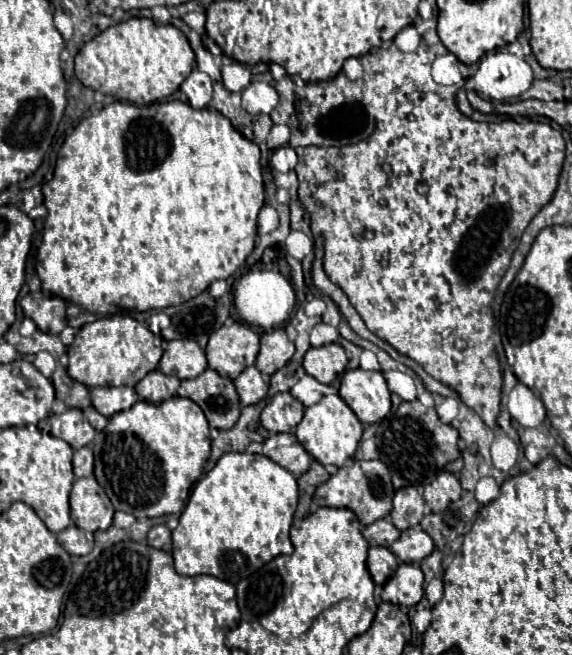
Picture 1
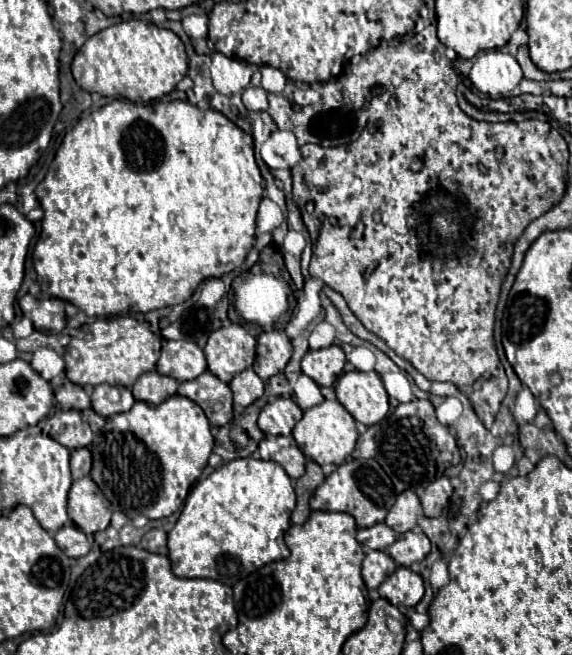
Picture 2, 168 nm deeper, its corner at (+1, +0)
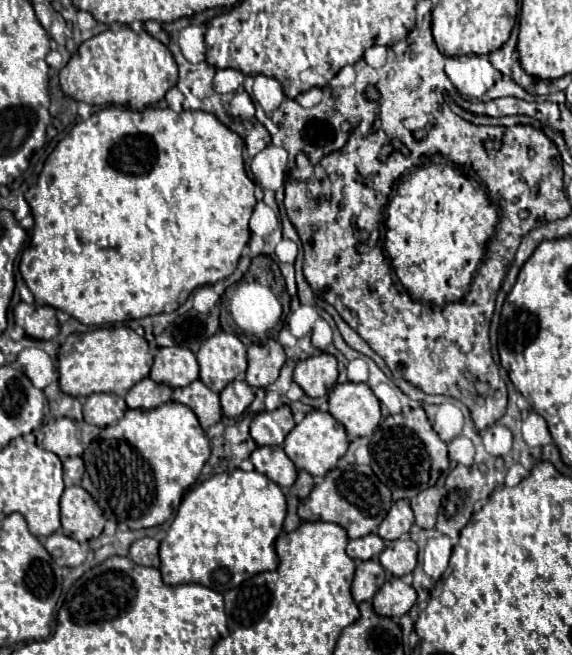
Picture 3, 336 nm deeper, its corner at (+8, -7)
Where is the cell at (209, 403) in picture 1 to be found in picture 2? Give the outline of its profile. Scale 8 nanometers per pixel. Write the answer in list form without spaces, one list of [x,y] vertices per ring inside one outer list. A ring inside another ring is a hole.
[[[205,371],[197,379],[185,381],[179,385],[179,395],[195,401],[207,415],[209,423],[215,427],[227,425],[233,419],[233,395],[227,383],[217,379],[213,373]],[[215,403],[221,403],[223,409],[215,411]]]

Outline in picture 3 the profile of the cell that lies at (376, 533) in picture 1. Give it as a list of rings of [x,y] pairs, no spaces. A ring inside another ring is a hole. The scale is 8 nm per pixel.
[[[368,534],[356,540],[350,540],[346,546],[346,554],[356,560],[370,560],[376,558],[386,548],[384,540],[378,534]]]

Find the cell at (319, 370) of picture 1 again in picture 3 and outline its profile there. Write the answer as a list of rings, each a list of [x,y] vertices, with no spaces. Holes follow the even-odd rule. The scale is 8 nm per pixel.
[[[318,354],[310,356],[296,364],[294,368],[294,382],[306,392],[310,398],[326,396],[338,380],[336,358],[332,354]]]

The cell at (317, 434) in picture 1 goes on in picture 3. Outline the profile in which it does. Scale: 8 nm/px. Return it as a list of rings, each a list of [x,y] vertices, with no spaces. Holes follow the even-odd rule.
[[[320,410],[308,412],[304,420],[296,424],[284,440],[284,452],[294,462],[294,466],[298,470],[306,470],[312,476],[324,476],[326,472],[334,470],[336,462],[344,456],[346,450],[348,450],[348,438],[346,438],[344,426],[340,426],[340,422],[332,418],[332,414],[320,412]]]

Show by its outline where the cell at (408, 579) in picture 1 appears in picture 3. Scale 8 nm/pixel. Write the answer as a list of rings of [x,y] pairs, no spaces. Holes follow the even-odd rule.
[[[388,576],[384,586],[376,592],[376,596],[372,600],[374,610],[380,616],[388,616],[388,618],[400,618],[400,616],[408,614],[408,610],[414,606],[414,602],[416,602],[414,588],[404,584],[396,576]]]

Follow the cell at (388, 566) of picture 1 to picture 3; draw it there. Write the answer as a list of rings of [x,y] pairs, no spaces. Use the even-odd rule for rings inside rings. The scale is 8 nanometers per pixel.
[[[378,560],[358,562],[354,582],[352,582],[354,602],[360,604],[364,600],[372,600],[376,590],[380,590],[380,586],[384,584],[384,578],[386,578],[386,572]]]

